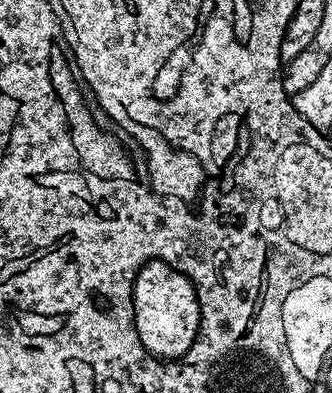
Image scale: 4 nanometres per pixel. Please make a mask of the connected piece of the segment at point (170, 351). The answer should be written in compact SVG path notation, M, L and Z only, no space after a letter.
M147 256L130 281L132 328L137 344L161 367L175 367L193 356L205 322L194 281L172 260Z

